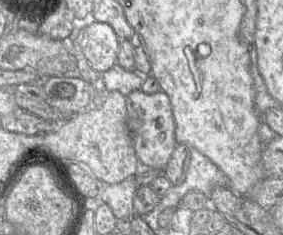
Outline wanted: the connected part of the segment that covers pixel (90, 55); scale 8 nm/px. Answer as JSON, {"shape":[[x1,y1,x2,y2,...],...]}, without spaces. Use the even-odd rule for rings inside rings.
{"shape":[[89,19,83,24,83,54,91,68,103,73,112,68,118,57,120,39,104,22]]}

